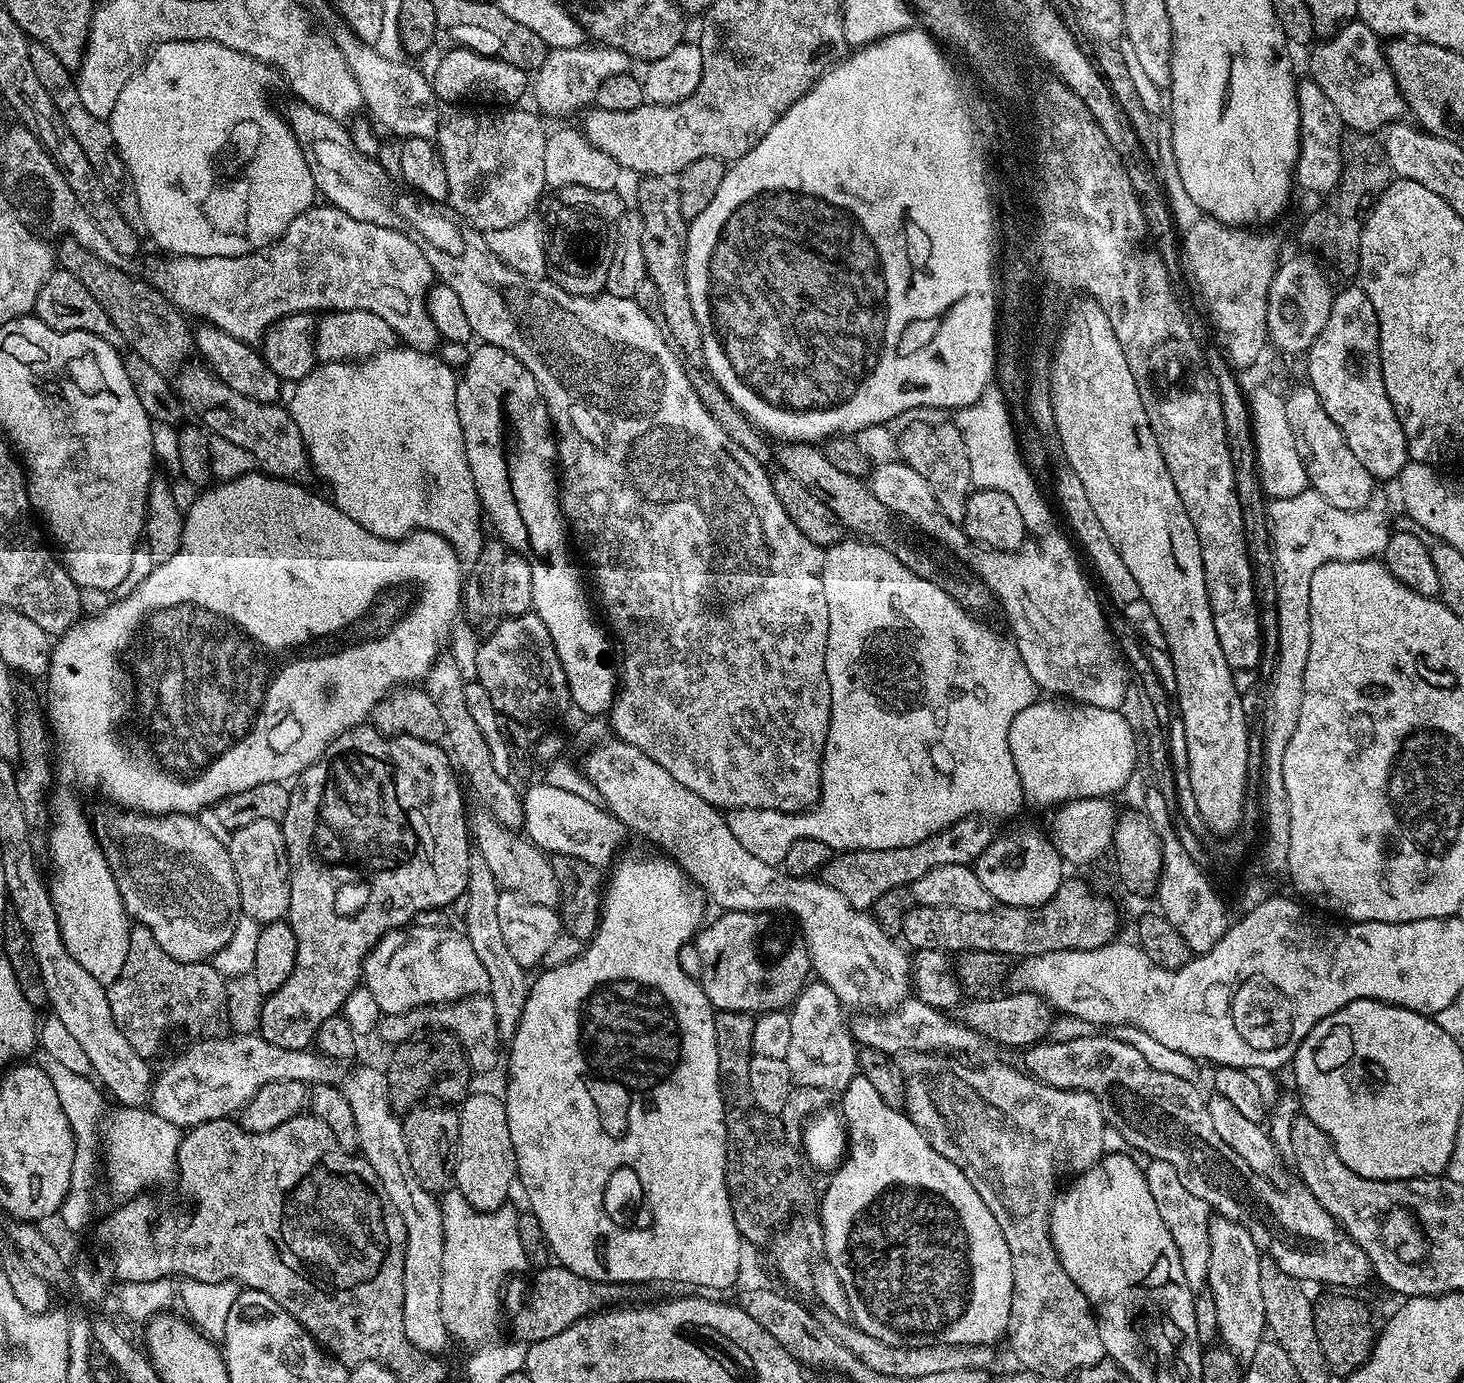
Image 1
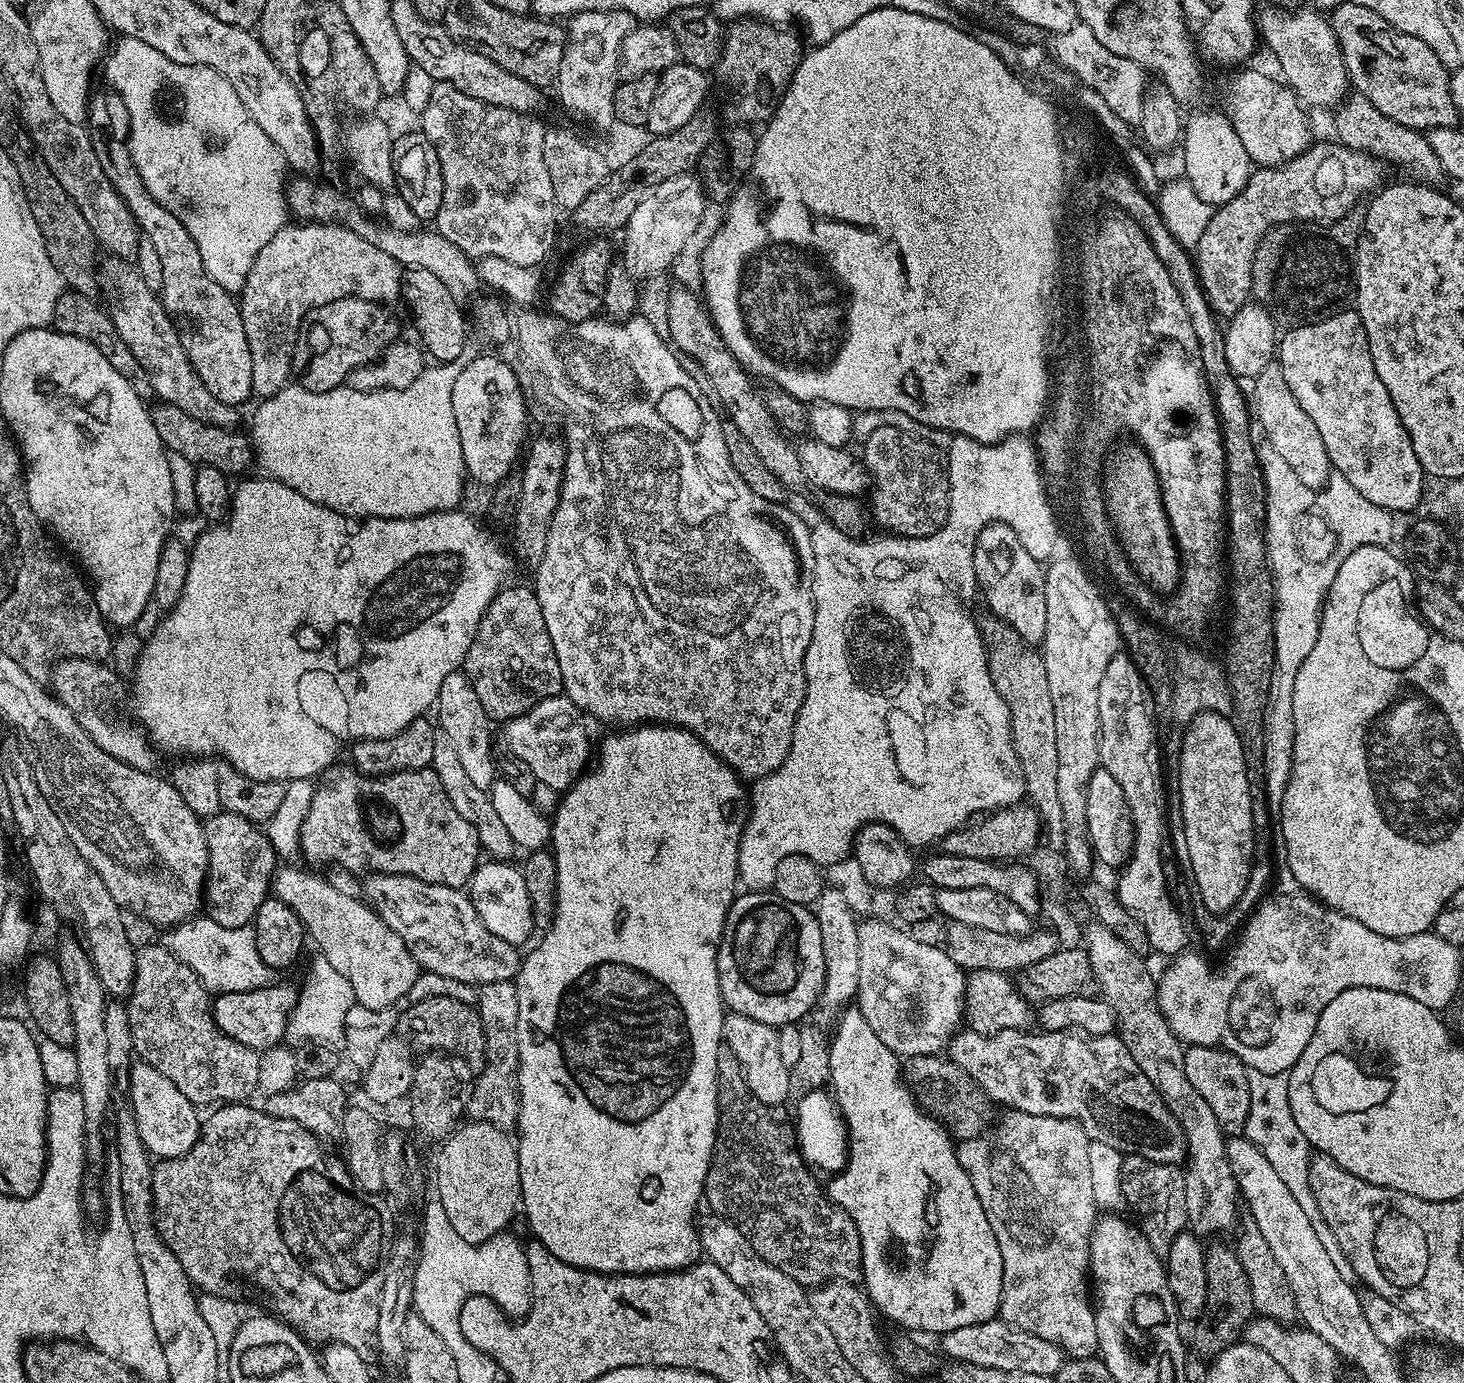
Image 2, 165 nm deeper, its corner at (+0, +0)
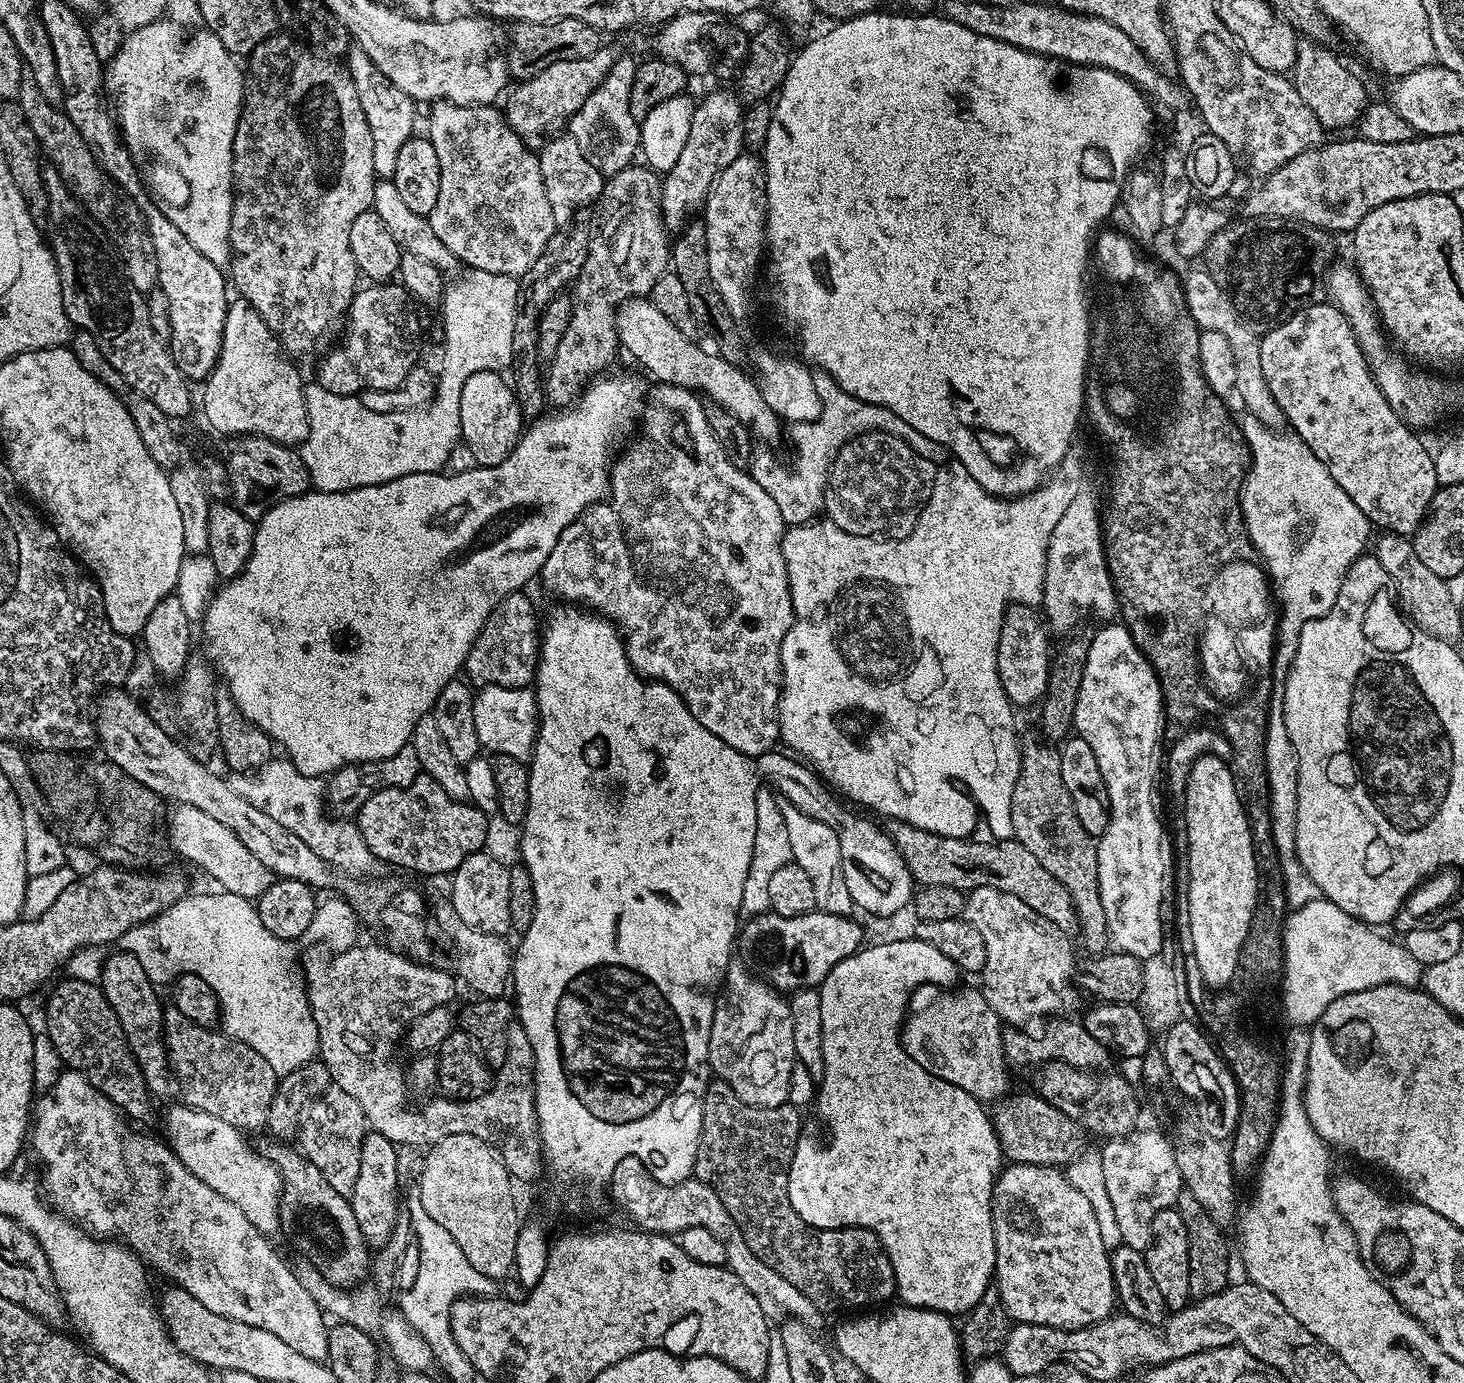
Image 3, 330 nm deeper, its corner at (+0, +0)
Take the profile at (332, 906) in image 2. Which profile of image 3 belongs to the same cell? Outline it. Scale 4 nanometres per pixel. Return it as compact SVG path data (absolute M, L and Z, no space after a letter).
M189 804L175 805L172 813L168 816L168 840L172 843L172 848L180 856L185 856L192 864L197 864L208 876L213 876L217 880L219 887L230 894L238 894L242 898L255 901L266 890L270 890L274 874L222 822L217 822L215 818L210 818L210 814L205 814L203 810L198 810L198 806Z

